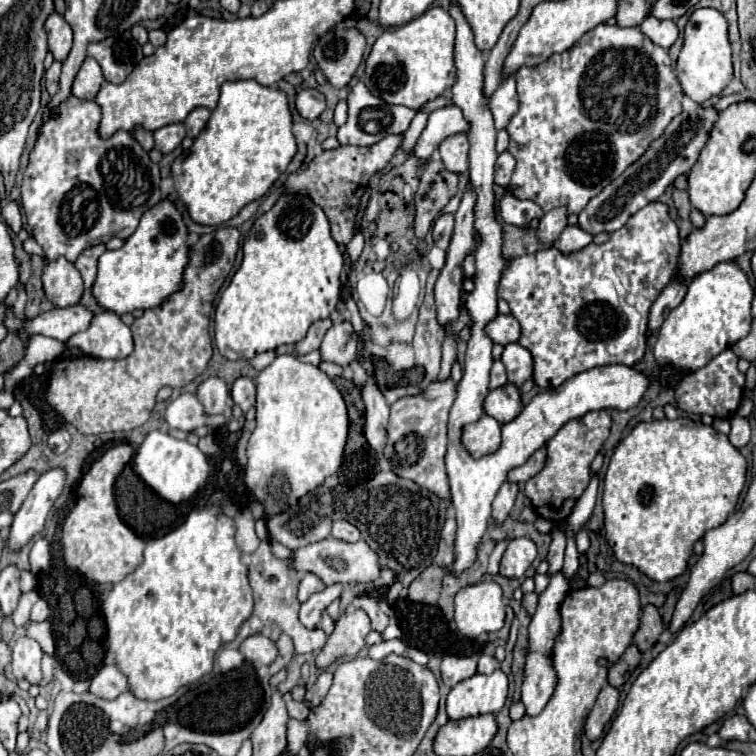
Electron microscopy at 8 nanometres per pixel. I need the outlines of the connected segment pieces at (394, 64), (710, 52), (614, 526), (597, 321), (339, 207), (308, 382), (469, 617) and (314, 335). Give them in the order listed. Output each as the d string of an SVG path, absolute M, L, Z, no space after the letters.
M430 7L414 21L384 31L366 59L364 85L372 95L390 105L404 105L418 111L428 101L440 97L456 81L454 35L454 19L442 7Z
M712 7L694 9L684 29L684 45L676 61L676 77L682 91L696 103L704 103L722 93L732 79L732 53L728 43L728 23L724 15Z
M678 417L674 421L670 419L652 419L652 421L642 421L638 423L628 437L624 437L612 459L610 459L610 465L608 465L608 471L604 475L604 495L602 495L602 507L604 507L604 529L606 529L606 541L608 545L612 547L614 555L618 561L622 563L630 563L634 567L638 567L644 575L648 575L650 579L654 581L670 581L678 575L684 573L686 565L688 565L688 557L692 555L692 545L704 537L706 531L722 525L726 521L726 517L734 511L736 503L738 503L738 497L740 497L740 491L744 487L744 481L746 481L746 459L742 457L742 453L728 441L728 437L724 433L718 433L714 427L708 427L704 425L702 421L694 421L690 417Z
M654 201L634 213L626 225L614 231L610 241L602 245L590 243L572 253L562 253L560 249L550 247L532 255L516 257L510 269L506 269L502 275L498 295L508 301L512 315L522 327L518 343L532 353L534 383L542 389L554 389L570 377L598 365L636 365L646 349L644 333L648 325L648 309L660 291L670 283L672 273L678 267L678 255L678 227L670 219L668 207Z
M388 135L380 143L372 147L356 147L356 145L340 145L332 151L322 151L316 155L308 169L300 171L298 175L290 175L286 181L284 191L296 191L296 193L306 193L318 203L324 213L330 219L332 227L332 237L340 243L346 245L354 237L352 227L354 227L354 215L358 211L358 203L362 199L362 193L370 181L370 177L384 169L394 155L396 147L402 143L402 135Z
M278 355L266 369L262 369L256 375L256 389L258 389L258 397L256 397L256 429L252 431L252 437L250 437L250 443L248 443L248 449L246 449L248 465L246 465L244 481L246 481L248 489L254 493L254 497L264 505L266 515L270 517L270 515L276 515L280 511L286 511L294 501L298 501L306 493L314 491L318 485L324 483L326 477L334 475L340 469L340 465L342 465L342 453L344 453L344 445L346 445L346 437L348 437L348 413L346 413L346 403L344 403L338 387L330 381L330 377L320 367L310 365L310 363L302 363L294 355Z
M494 581L466 585L456 593L454 621L458 631L466 637L502 629L504 613L502 589Z
M322 319L322 321L314 321L314 325L310 325L308 335L296 345L296 353L310 353L314 349L320 347L324 333L332 327L332 319Z

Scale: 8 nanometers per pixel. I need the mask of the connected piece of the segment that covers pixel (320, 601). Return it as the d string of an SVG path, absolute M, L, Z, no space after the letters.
M328 585L322 593L314 593L302 607L300 607L300 621L306 627L316 627L320 621L322 609L326 609L336 597L340 597L342 585Z

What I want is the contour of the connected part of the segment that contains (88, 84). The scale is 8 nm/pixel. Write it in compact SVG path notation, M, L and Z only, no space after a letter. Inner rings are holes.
M86 57L86 61L82 63L78 75L74 77L72 83L72 95L84 101L92 101L98 93L98 89L104 85L104 75L102 69L98 65L98 61L94 61L94 57Z

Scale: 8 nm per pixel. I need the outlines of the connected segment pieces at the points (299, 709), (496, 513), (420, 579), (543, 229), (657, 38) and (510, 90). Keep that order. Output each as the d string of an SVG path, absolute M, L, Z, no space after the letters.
M286 693L284 699L286 699L286 705L288 705L288 713L290 713L294 719L306 719L306 717L308 717L310 709L308 709L304 703L294 701L294 699L290 697L290 693Z
M504 483L494 499L494 505L492 505L492 519L494 519L494 525L500 527L504 523L504 519L508 517L510 509L514 507L514 501L516 501L516 495L518 495L518 485L516 483Z
M430 565L426 567L408 587L408 599L416 601L416 603L436 603L440 597L440 589L442 589L442 579L446 575L444 567L438 565Z
M556 207L552 211L548 211L542 219L540 219L540 227L536 229L540 241L544 243L554 243L558 239L558 235L568 227L568 213L566 207Z
M648 15L642 25L640 31L654 43L660 45L664 49L668 49L676 39L678 39L678 27L672 21L658 21L656 17Z
M508 75L498 91L490 97L490 111L494 117L494 127L504 129L510 121L510 117L518 111L518 93L516 93L516 79L514 75Z

